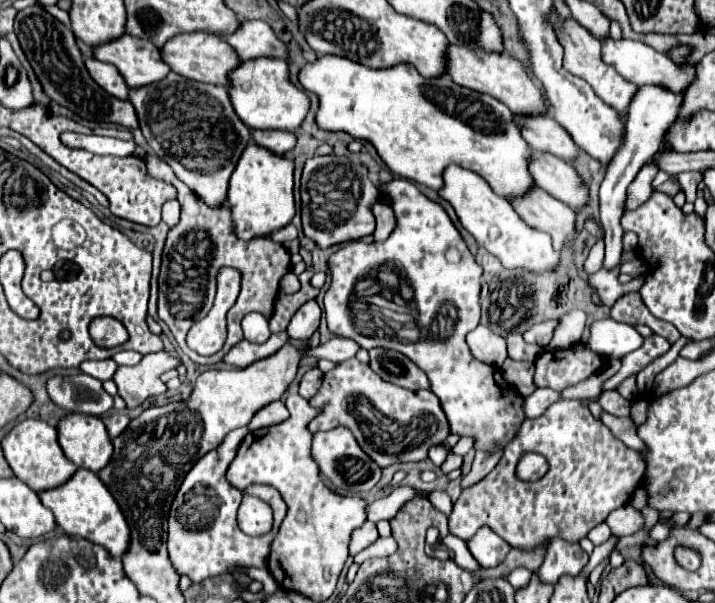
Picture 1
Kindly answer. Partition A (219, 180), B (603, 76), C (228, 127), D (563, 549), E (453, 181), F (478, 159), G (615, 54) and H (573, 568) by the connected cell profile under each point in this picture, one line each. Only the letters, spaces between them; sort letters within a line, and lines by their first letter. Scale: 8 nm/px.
A C
B
D H
E
F
G

